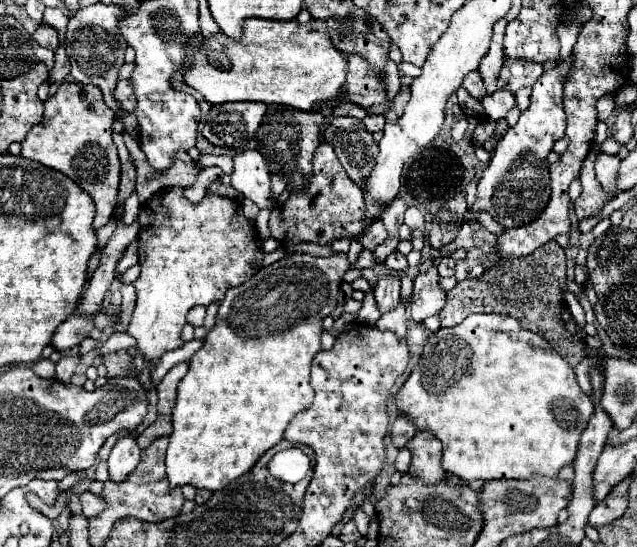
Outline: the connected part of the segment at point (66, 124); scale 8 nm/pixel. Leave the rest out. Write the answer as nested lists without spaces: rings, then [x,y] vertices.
[[[63,82],[57,92],[45,100],[45,120],[47,124],[33,126],[29,130],[25,142],[21,144],[21,156],[41,162],[53,170],[67,174],[77,186],[81,186],[95,202],[97,216],[95,216],[95,230],[107,224],[113,216],[115,202],[117,202],[117,188],[119,188],[119,156],[117,146],[111,138],[113,134],[113,118],[115,112],[105,106],[101,90],[91,84],[79,82]]]

